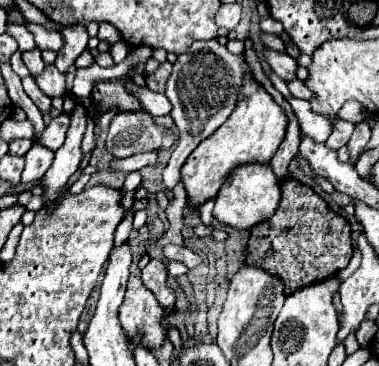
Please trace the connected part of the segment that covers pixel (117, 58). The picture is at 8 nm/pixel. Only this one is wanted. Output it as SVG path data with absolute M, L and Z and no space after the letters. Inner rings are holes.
M123 40L117 42L114 46L112 46L110 48L110 53L115 64L119 64L124 61L124 59L128 55L128 51L128 45Z

